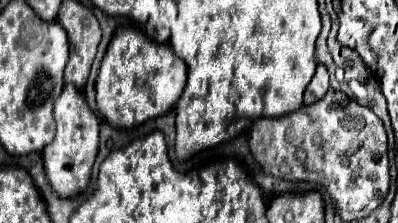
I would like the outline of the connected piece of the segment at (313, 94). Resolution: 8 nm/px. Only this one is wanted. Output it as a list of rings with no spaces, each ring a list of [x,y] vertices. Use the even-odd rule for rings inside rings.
[[[318,64],[314,78],[310,80],[310,84],[306,86],[306,94],[304,94],[304,104],[310,105],[312,102],[318,102],[326,96],[326,92],[330,90],[328,84],[328,70],[324,64]]]

